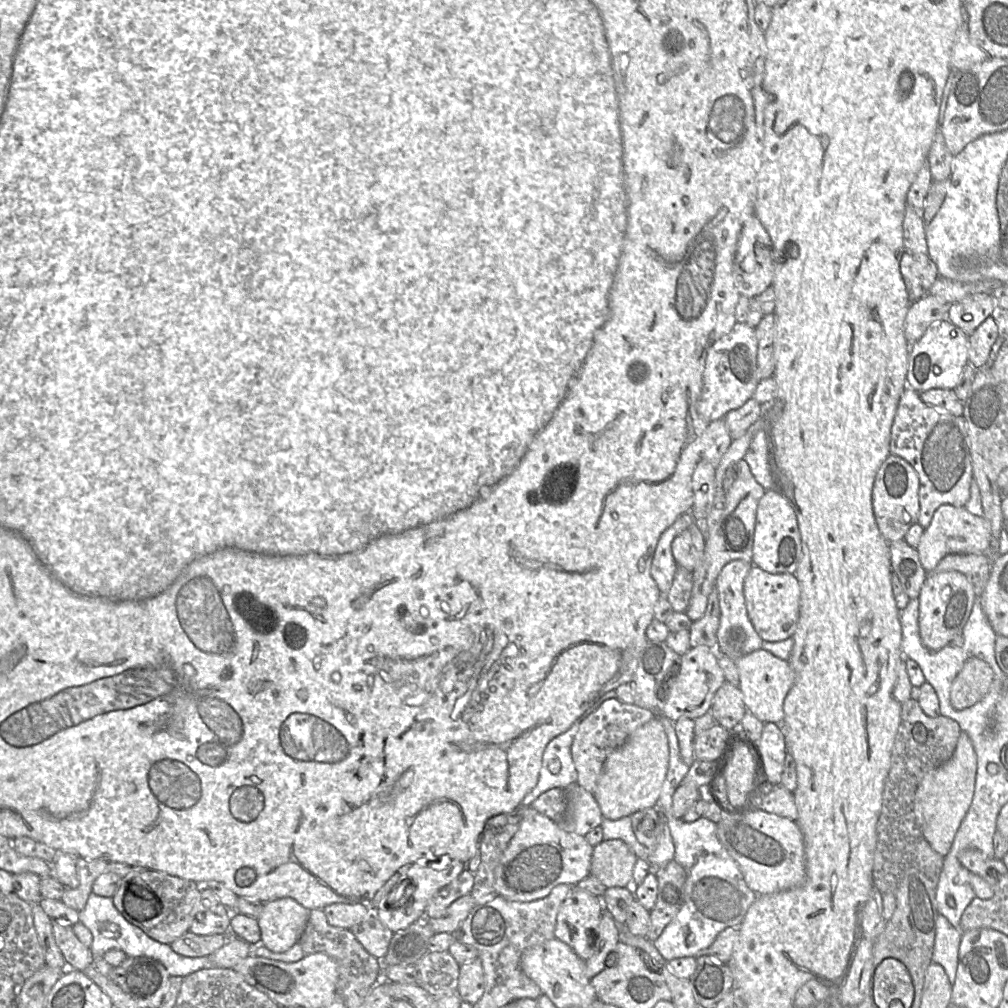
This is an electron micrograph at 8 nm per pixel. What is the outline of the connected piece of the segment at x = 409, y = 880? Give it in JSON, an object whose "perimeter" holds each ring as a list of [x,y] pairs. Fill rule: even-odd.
{"perimeter":[[[435,859],[434,861],[416,862],[403,871],[403,879],[399,884],[403,884],[398,888],[392,896],[386,896],[378,903],[376,914],[379,920],[392,932],[405,929],[411,924],[426,918],[425,910],[432,897],[444,886],[456,879],[466,868],[465,863],[452,859],[450,863],[445,860]]]}

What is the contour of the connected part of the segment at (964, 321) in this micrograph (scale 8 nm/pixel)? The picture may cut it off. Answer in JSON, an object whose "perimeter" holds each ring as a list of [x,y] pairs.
{"perimeter":[[[975,294],[950,305],[947,319],[971,336],[994,311],[996,302],[991,294]]]}

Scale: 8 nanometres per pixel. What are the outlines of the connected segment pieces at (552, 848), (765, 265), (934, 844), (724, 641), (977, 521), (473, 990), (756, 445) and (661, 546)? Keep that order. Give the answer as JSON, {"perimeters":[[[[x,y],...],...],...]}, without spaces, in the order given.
{"perimeters":[[[[530,807],[519,808],[519,827],[495,869],[499,896],[510,901],[530,902],[546,897],[559,884],[576,886],[590,874],[593,848],[586,839],[562,830],[547,816]]],[[[753,215],[743,224],[733,261],[734,283],[740,296],[755,298],[772,284],[774,265],[770,250],[763,244],[770,247],[770,236]]],[[[961,731],[951,759],[927,774],[921,781],[914,800],[915,821],[931,848],[946,856],[956,833],[968,812],[975,791],[977,755],[967,733]]],[[[740,559],[731,560],[721,569],[714,584],[718,592],[720,607],[716,651],[732,660],[762,648],[763,639],[758,635],[748,617],[743,594],[744,579],[752,565],[752,562]]],[[[942,505],[935,512],[931,524],[925,529],[917,548],[923,568],[933,572],[940,561],[950,554],[984,554],[989,557],[991,529],[984,517],[977,517],[965,507]]],[[[479,958],[460,965],[457,994],[462,1001],[476,1004],[482,997],[484,988],[484,970]]],[[[764,430],[756,432],[743,459],[748,463],[756,481],[766,490],[773,490],[773,478],[768,462],[767,437]]],[[[690,512],[678,516],[660,536],[651,564],[651,575],[662,595],[666,595],[672,585],[677,564],[672,554],[672,541],[683,530],[695,523]]]]}

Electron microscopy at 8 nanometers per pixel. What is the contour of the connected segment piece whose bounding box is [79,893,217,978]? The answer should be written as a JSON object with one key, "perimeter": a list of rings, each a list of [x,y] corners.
{"perimeter":[[[91,893],[83,910],[79,911],[79,920],[92,933],[90,947],[93,959],[101,958],[109,950],[121,950],[129,957],[148,957],[167,969],[170,976],[186,977],[201,969],[217,968],[209,957],[190,958],[175,953],[170,945],[162,944],[150,938],[140,928],[129,923],[114,906],[112,897],[98,896]]]}

